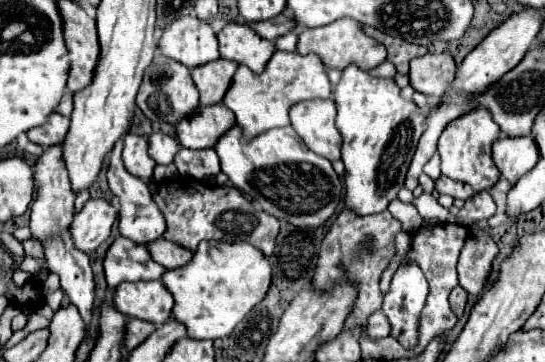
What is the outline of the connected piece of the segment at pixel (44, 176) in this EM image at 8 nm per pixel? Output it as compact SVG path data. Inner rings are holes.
M61 146L47 148L43 156L37 160L37 164L33 164L33 170L35 170L35 182L39 186L39 192L31 206L29 228L31 228L33 238L43 240L43 250L45 250L49 270L59 274L63 292L67 294L69 302L75 304L75 308L79 308L79 314L83 316L83 322L85 322L85 336L87 336L91 328L91 316L95 310L95 282L93 282L93 272L89 266L89 256L85 252L77 252L71 240L71 232L67 232L71 224L71 216L73 216L75 194L71 192L67 170L61 162Z

